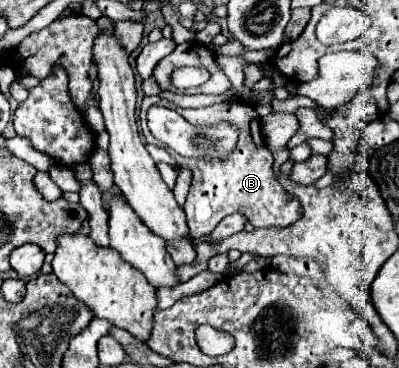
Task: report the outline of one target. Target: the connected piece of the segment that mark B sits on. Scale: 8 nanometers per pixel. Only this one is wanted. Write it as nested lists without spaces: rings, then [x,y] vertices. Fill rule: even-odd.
[[[241,101],[227,103],[229,123],[239,129],[237,149],[229,155],[227,161],[201,161],[189,159],[189,169],[193,171],[191,191],[185,201],[185,215],[195,239],[209,235],[215,225],[235,211],[241,211],[253,227],[289,227],[301,217],[299,199],[287,197],[287,191],[275,181],[273,173],[273,155],[265,145],[259,131],[259,115],[253,107],[243,105]],[[253,121],[253,125],[251,125]]]

